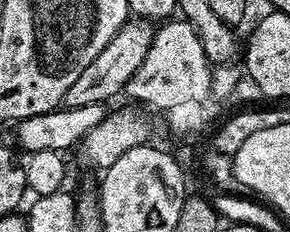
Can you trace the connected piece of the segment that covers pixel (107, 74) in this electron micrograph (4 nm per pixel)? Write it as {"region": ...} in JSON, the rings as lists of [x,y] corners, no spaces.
{"region":[[[141,17],[129,18],[128,22],[122,25],[122,29],[114,33],[106,49],[102,49],[102,53],[98,53],[98,57],[94,57],[94,61],[90,61],[86,69],[82,69],[78,81],[74,81],[70,89],[66,89],[63,106],[81,107],[95,103],[107,104],[108,99],[114,98],[119,91],[121,94],[127,88],[130,77],[138,73],[138,65],[146,61],[146,53],[150,53],[150,45],[155,36],[153,24],[149,20]]]}

